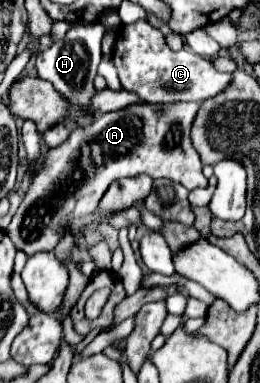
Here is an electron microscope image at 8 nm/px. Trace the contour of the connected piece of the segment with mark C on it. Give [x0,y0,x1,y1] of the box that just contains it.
[113,22,233,104]

